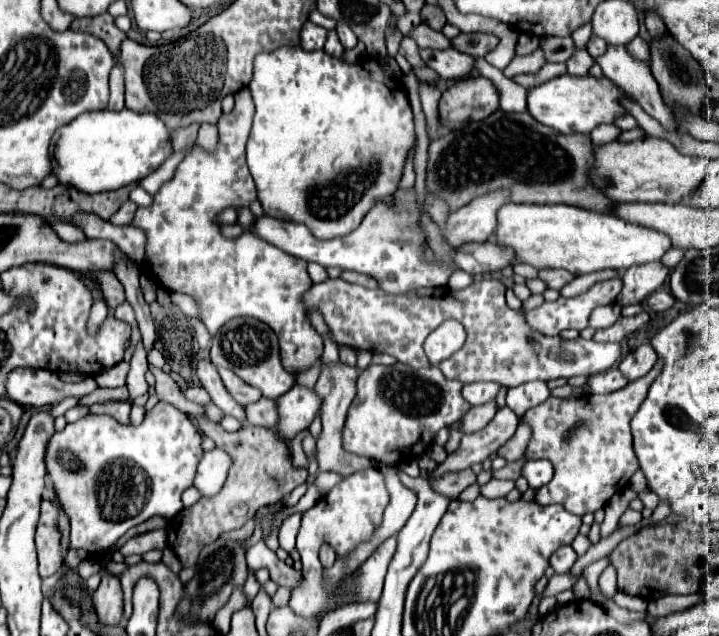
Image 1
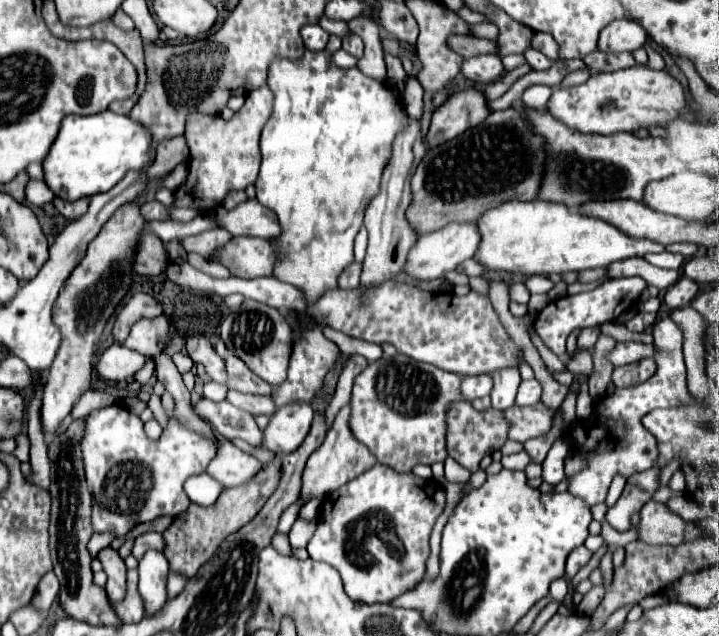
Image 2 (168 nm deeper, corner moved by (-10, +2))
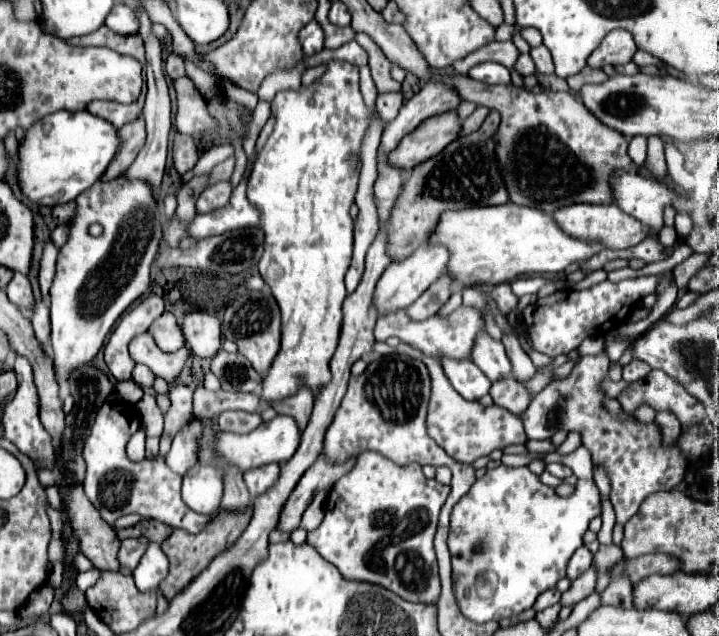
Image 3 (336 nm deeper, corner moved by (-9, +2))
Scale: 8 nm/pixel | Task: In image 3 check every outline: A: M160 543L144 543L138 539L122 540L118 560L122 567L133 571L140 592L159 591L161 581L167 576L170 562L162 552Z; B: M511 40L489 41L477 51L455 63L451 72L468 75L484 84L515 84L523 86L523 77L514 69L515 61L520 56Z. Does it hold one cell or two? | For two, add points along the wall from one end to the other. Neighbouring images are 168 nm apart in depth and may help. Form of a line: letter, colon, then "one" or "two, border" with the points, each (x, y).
A: two, border (148, 543), (141, 556), (134, 569)
B: two, border (468, 74), (468, 71), (480, 61), (497, 61), (509, 71), (512, 82)

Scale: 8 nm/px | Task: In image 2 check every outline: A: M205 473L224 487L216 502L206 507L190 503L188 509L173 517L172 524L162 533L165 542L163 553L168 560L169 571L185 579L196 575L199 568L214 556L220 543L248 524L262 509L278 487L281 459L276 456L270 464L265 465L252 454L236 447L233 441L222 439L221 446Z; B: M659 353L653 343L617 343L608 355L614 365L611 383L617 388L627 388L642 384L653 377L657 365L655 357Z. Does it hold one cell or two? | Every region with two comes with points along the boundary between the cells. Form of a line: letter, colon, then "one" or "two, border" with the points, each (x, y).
A: two, border (265, 466), (245, 483), (224, 488)
B: two, border (654, 359), (644, 357), (638, 361), (615, 367)

